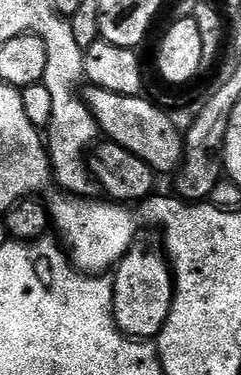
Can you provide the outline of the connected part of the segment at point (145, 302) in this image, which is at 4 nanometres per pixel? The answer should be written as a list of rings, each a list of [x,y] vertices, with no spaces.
[[[135,242],[134,246],[126,252],[123,259],[117,260],[118,267],[112,272],[114,280],[114,321],[123,335],[139,341],[154,341],[164,329],[168,317],[172,313],[172,301],[174,300],[174,273],[170,269],[169,262],[154,243]]]

